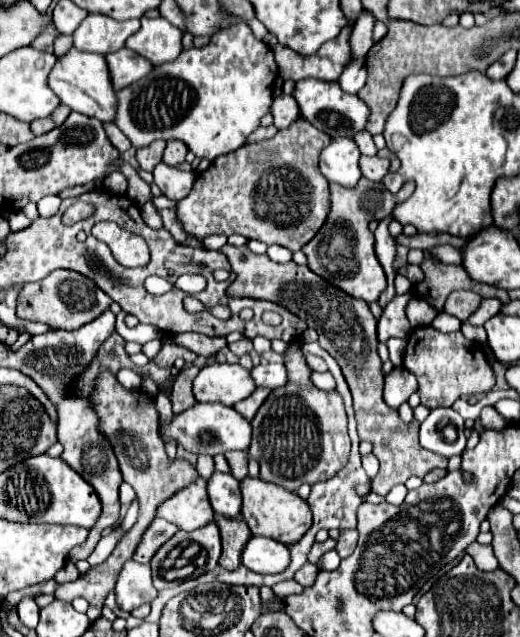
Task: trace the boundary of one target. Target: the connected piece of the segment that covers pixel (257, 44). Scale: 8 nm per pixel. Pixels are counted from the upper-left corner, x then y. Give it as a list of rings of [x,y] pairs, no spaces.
[[[237,22],[217,32],[207,46],[183,50],[177,60],[155,66],[151,74],[119,90],[115,124],[135,148],[145,148],[153,140],[181,140],[197,158],[207,158],[213,162],[215,158],[241,148],[247,142],[247,136],[259,128],[261,118],[271,110],[275,78],[277,64],[271,48],[257,40],[245,22]]]

